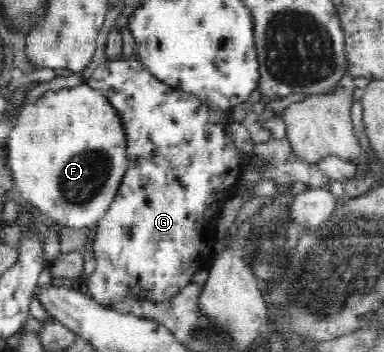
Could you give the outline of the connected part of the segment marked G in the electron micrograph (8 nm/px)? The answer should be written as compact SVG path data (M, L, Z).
M134 54L130 58L123 59L123 57L120 57L115 59L111 63L107 63L107 65L100 63L85 83L101 92L109 100L109 103L115 107L117 114L119 114L120 123L123 124L128 165L124 169L123 181L120 182L115 199L113 199L109 209L107 209L96 225L97 235L92 249L95 257L97 257L97 269L84 279L83 290L85 295L90 296L95 302L107 308L111 308L113 303L124 301L127 297L151 302L168 301L168 299L175 298L185 285L193 282L195 271L202 263L202 256L206 255L208 249L212 246L212 243L208 242L208 238L211 235L211 229L214 228L215 211L219 207L221 208L224 202L230 198L233 187L239 186L244 170L244 165L241 163L241 159L239 159L239 149L225 135L225 125L227 123L225 123L225 115L223 113L207 113L207 109L203 107L203 104L207 104L205 100L201 100L201 98L195 99L195 97L183 93L183 89L173 89L166 82L159 81L153 73L147 71L147 68Z

